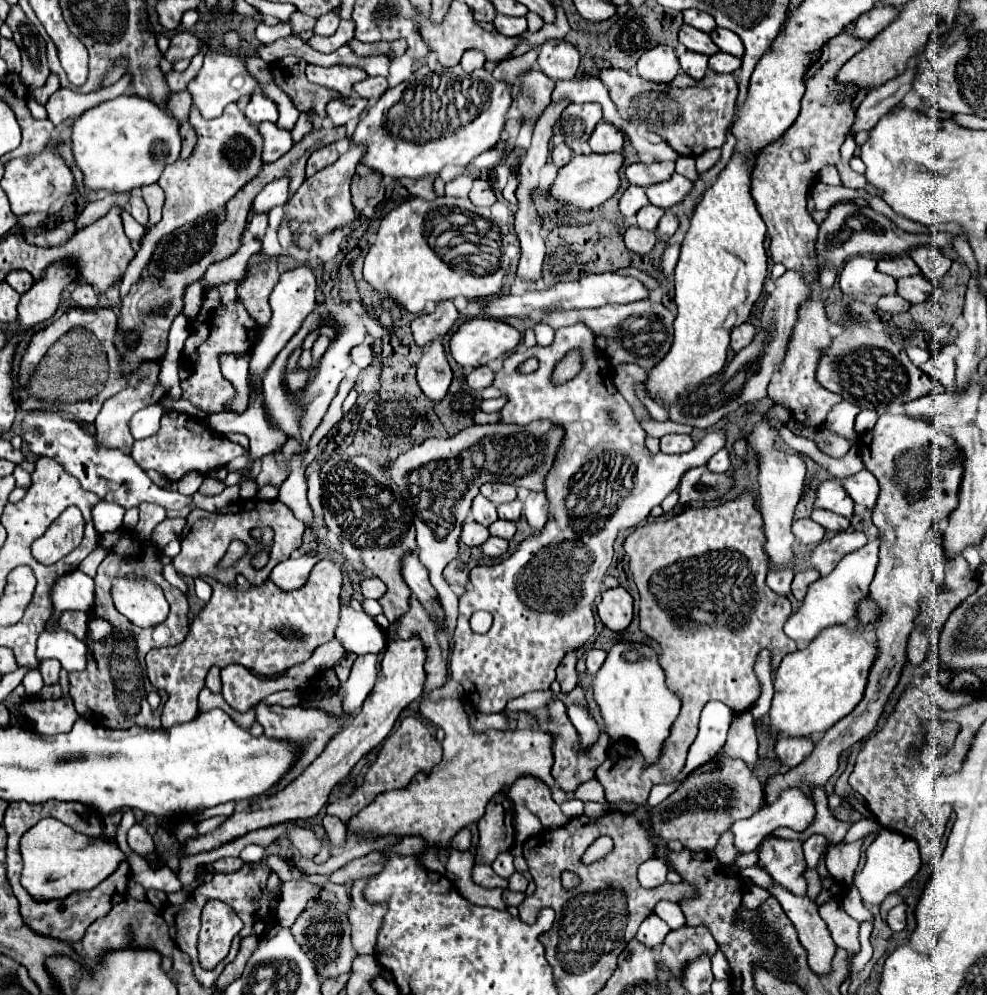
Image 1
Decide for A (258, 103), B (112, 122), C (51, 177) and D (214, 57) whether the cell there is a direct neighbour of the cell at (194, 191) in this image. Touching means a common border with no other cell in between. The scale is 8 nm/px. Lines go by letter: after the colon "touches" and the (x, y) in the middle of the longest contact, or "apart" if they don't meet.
A: touches (248, 118)
B: touches (164, 169)
C: apart
D: touches (212, 118)

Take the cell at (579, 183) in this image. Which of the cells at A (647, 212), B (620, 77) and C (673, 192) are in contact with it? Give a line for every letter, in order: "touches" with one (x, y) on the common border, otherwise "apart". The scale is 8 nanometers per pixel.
A: apart
B: apart
C: apart

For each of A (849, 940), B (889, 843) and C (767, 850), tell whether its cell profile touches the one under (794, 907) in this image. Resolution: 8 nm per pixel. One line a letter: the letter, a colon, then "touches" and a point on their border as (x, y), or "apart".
A: touches (827, 927)
B: apart
C: touches (778, 884)

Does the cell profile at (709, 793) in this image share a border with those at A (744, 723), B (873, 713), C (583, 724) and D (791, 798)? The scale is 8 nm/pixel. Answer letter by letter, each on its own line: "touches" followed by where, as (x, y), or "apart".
A: touches (741, 759)
B: touches (763, 795)
C: apart
D: touches (746, 818)

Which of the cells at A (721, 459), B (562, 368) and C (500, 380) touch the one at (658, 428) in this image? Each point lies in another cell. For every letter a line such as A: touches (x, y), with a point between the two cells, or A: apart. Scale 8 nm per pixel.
A: apart
B: apart
C: touches (643, 429)

